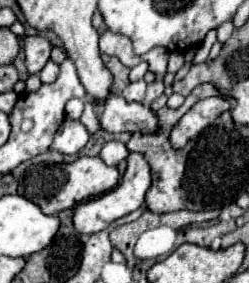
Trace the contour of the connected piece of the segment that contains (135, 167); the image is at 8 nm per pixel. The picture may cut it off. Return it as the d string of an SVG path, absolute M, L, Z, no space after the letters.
M130 153L126 161L128 161L128 169L122 175L120 183L112 191L76 205L76 209L74 209L74 227L78 229L78 233L82 233L82 235L98 233L98 231L106 229L112 221L136 211L144 203L144 193L150 187L150 167L148 167L146 159L140 153Z

